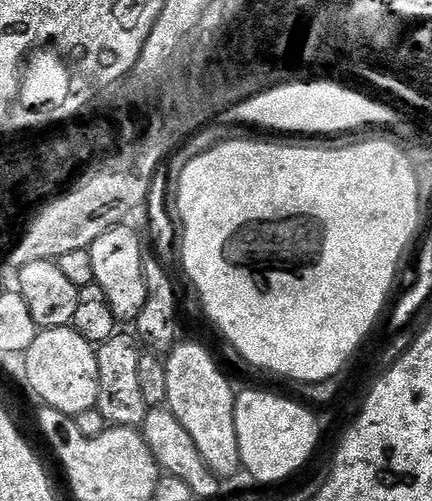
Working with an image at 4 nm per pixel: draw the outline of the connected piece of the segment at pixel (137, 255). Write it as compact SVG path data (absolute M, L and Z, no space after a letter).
M121 222L115 228L106 230L90 249L90 262L94 264L94 284L104 295L103 303L112 311L113 317L117 321L128 320L135 321L136 315L140 312L146 300L146 271L144 272L144 252L140 249L140 236L132 228L127 228L127 223Z

